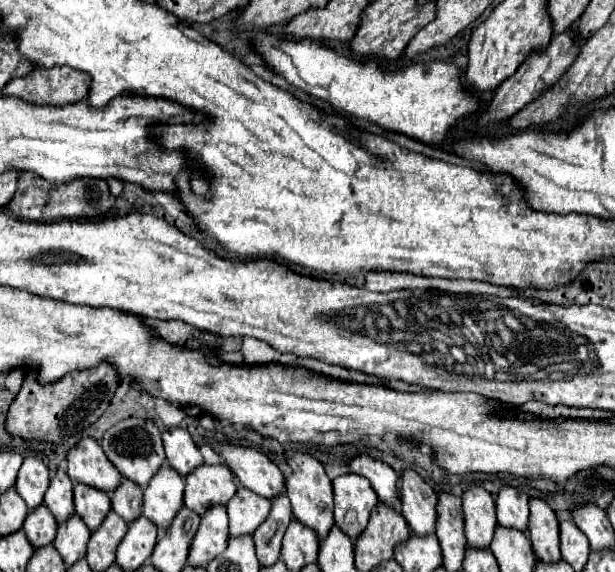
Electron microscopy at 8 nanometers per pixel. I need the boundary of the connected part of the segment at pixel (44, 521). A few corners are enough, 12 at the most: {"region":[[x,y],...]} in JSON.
{"region":[[41,506],[31,512],[23,532],[33,548],[53,544],[57,522]]}

